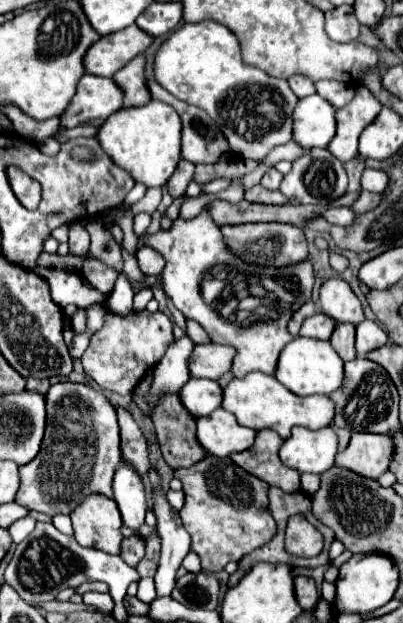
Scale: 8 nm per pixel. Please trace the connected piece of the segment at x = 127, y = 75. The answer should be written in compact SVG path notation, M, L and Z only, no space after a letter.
M138 55L136 59L132 59L132 63L122 67L114 75L114 81L120 83L124 91L124 107L146 105L152 99L144 77L144 65L146 65L146 55Z

